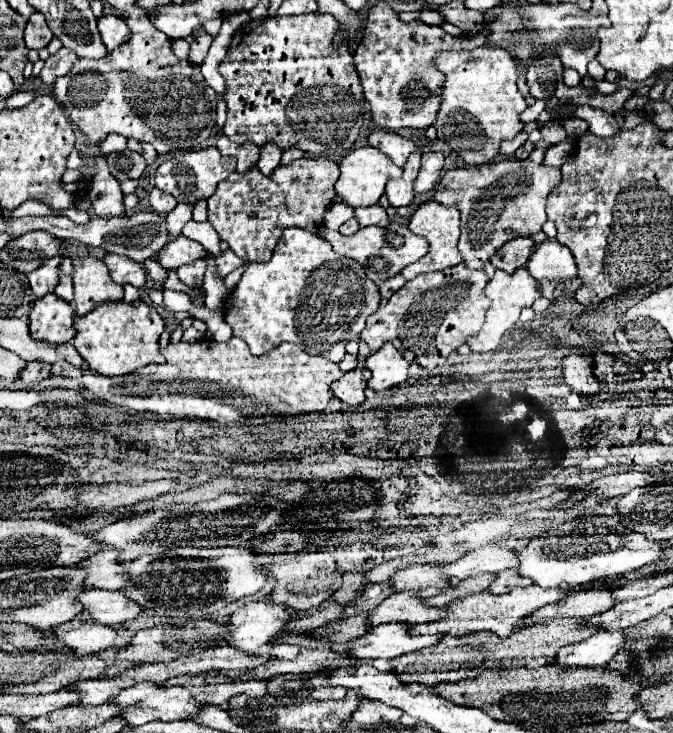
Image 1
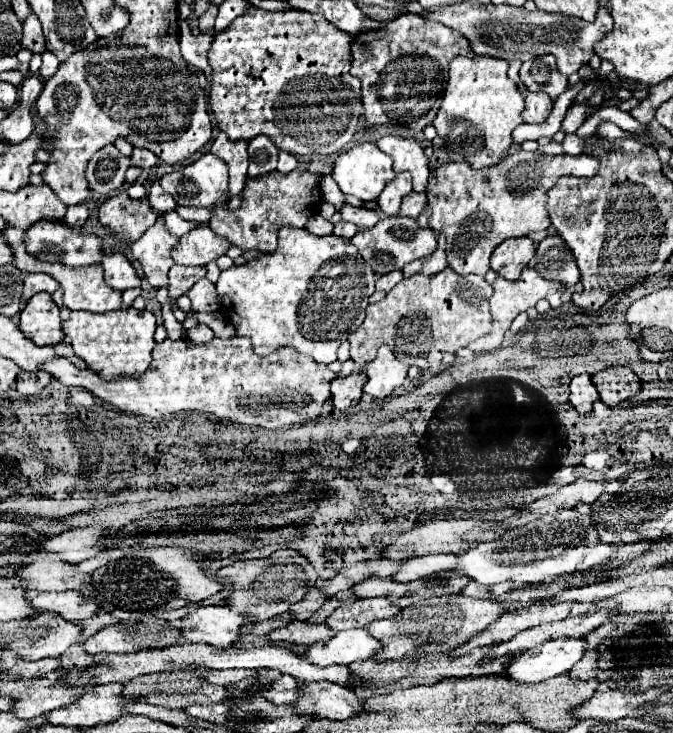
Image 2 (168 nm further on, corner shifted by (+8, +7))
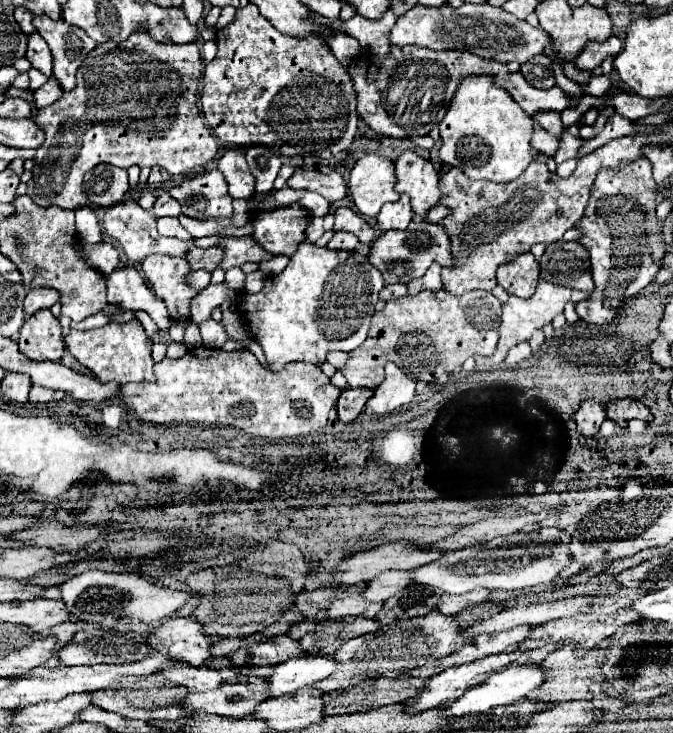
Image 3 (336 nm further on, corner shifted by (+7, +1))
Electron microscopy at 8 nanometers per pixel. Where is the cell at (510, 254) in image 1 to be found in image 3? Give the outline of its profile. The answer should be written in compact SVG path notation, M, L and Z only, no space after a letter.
M520 255L516 263L506 263L498 271L498 285L502 285L510 295L528 299L534 295L540 277L540 265L534 255Z

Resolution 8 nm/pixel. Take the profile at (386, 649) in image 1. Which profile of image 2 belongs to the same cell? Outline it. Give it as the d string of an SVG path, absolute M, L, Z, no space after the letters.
M349 629L349 631L339 631L329 641L313 643L307 649L305 657L311 663L323 665L323 667L333 663L351 665L355 661L373 659L381 647L383 643L375 639L367 629Z

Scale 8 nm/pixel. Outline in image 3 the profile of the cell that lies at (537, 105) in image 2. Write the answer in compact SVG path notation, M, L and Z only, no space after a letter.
M540 113L540 115L536 115L536 121L540 123L540 127L544 129L544 131L548 131L548 133L552 133L554 137L560 137L562 135L562 131L564 131L564 127L562 127L562 121L560 121L560 115L556 115L556 113Z

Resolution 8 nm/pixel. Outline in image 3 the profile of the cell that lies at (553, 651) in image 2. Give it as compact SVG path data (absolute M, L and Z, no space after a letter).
M524 665L524 667L508 667L500 673L490 675L484 683L480 683L478 687L468 689L460 699L456 699L454 703L444 707L444 717L464 717L464 715L480 715L480 713L488 713L492 707L500 707L500 705L510 705L518 699L524 699L530 691L534 691L536 687L542 685L546 673L536 667L536 665Z

